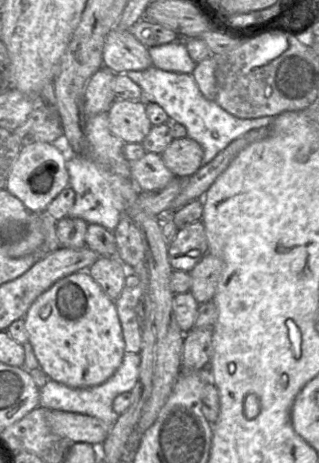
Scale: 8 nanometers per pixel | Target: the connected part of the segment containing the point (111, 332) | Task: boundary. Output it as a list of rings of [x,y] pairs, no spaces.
[[[87,271],[55,282],[33,302],[23,319],[39,367],[53,381],[72,388],[97,386],[122,363],[125,343],[115,303]]]

